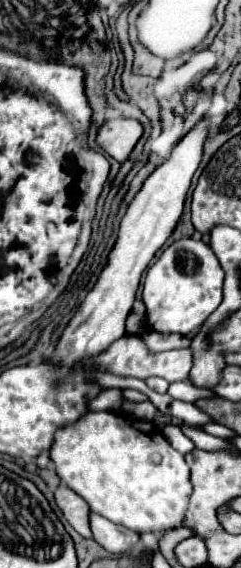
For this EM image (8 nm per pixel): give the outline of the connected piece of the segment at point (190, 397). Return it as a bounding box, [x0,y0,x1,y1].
[168,381,218,403]

